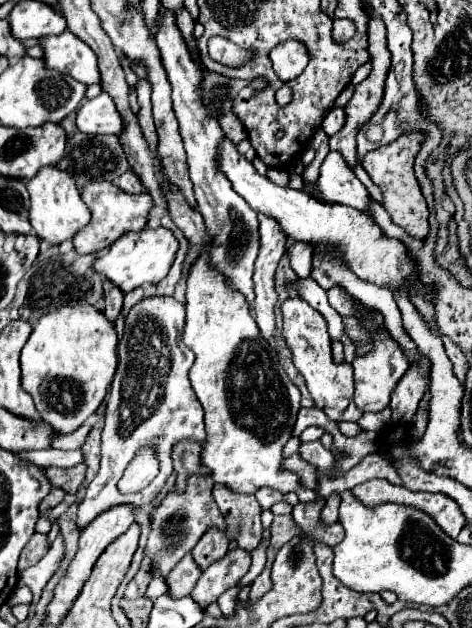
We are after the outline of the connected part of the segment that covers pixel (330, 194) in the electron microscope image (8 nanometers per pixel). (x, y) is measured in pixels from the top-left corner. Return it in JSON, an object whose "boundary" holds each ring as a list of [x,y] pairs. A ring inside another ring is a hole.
{"boundary":[[[330,151],[320,167],[320,177],[316,183],[310,183],[302,187],[304,193],[310,193],[312,197],[320,197],[330,203],[344,203],[356,209],[362,209],[366,213],[366,203],[370,199],[364,185],[358,181],[354,171],[344,161],[342,153]]]}

